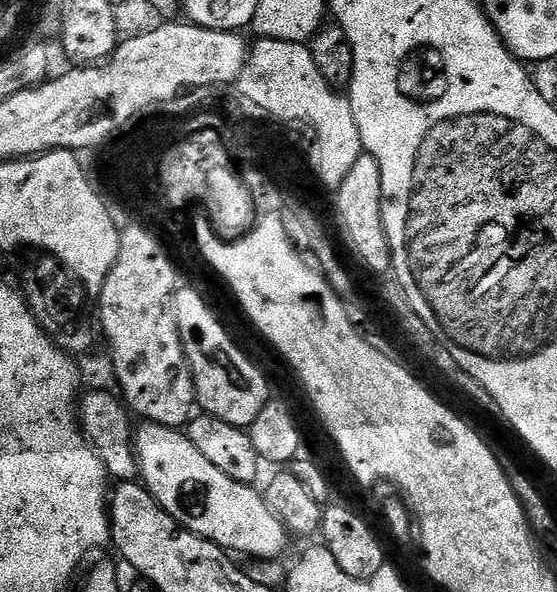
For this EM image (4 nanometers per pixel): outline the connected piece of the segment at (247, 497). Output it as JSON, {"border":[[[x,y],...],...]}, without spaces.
{"border":[[[145,422],[140,426],[137,426],[134,431],[139,482],[151,491],[158,505],[166,513],[170,513],[174,521],[178,521],[186,530],[201,535],[204,539],[218,544],[229,552],[241,551],[244,555],[252,555],[248,557],[253,560],[275,559],[283,556],[283,551],[288,547],[290,532],[282,525],[282,521],[278,521],[276,514],[268,508],[263,494],[259,490],[255,491],[257,489],[255,486],[234,481],[226,477],[222,469],[214,469],[214,465],[210,465],[210,461],[206,461],[206,457],[202,457],[202,453],[194,449],[194,445],[188,440],[183,430],[150,422]]]}

